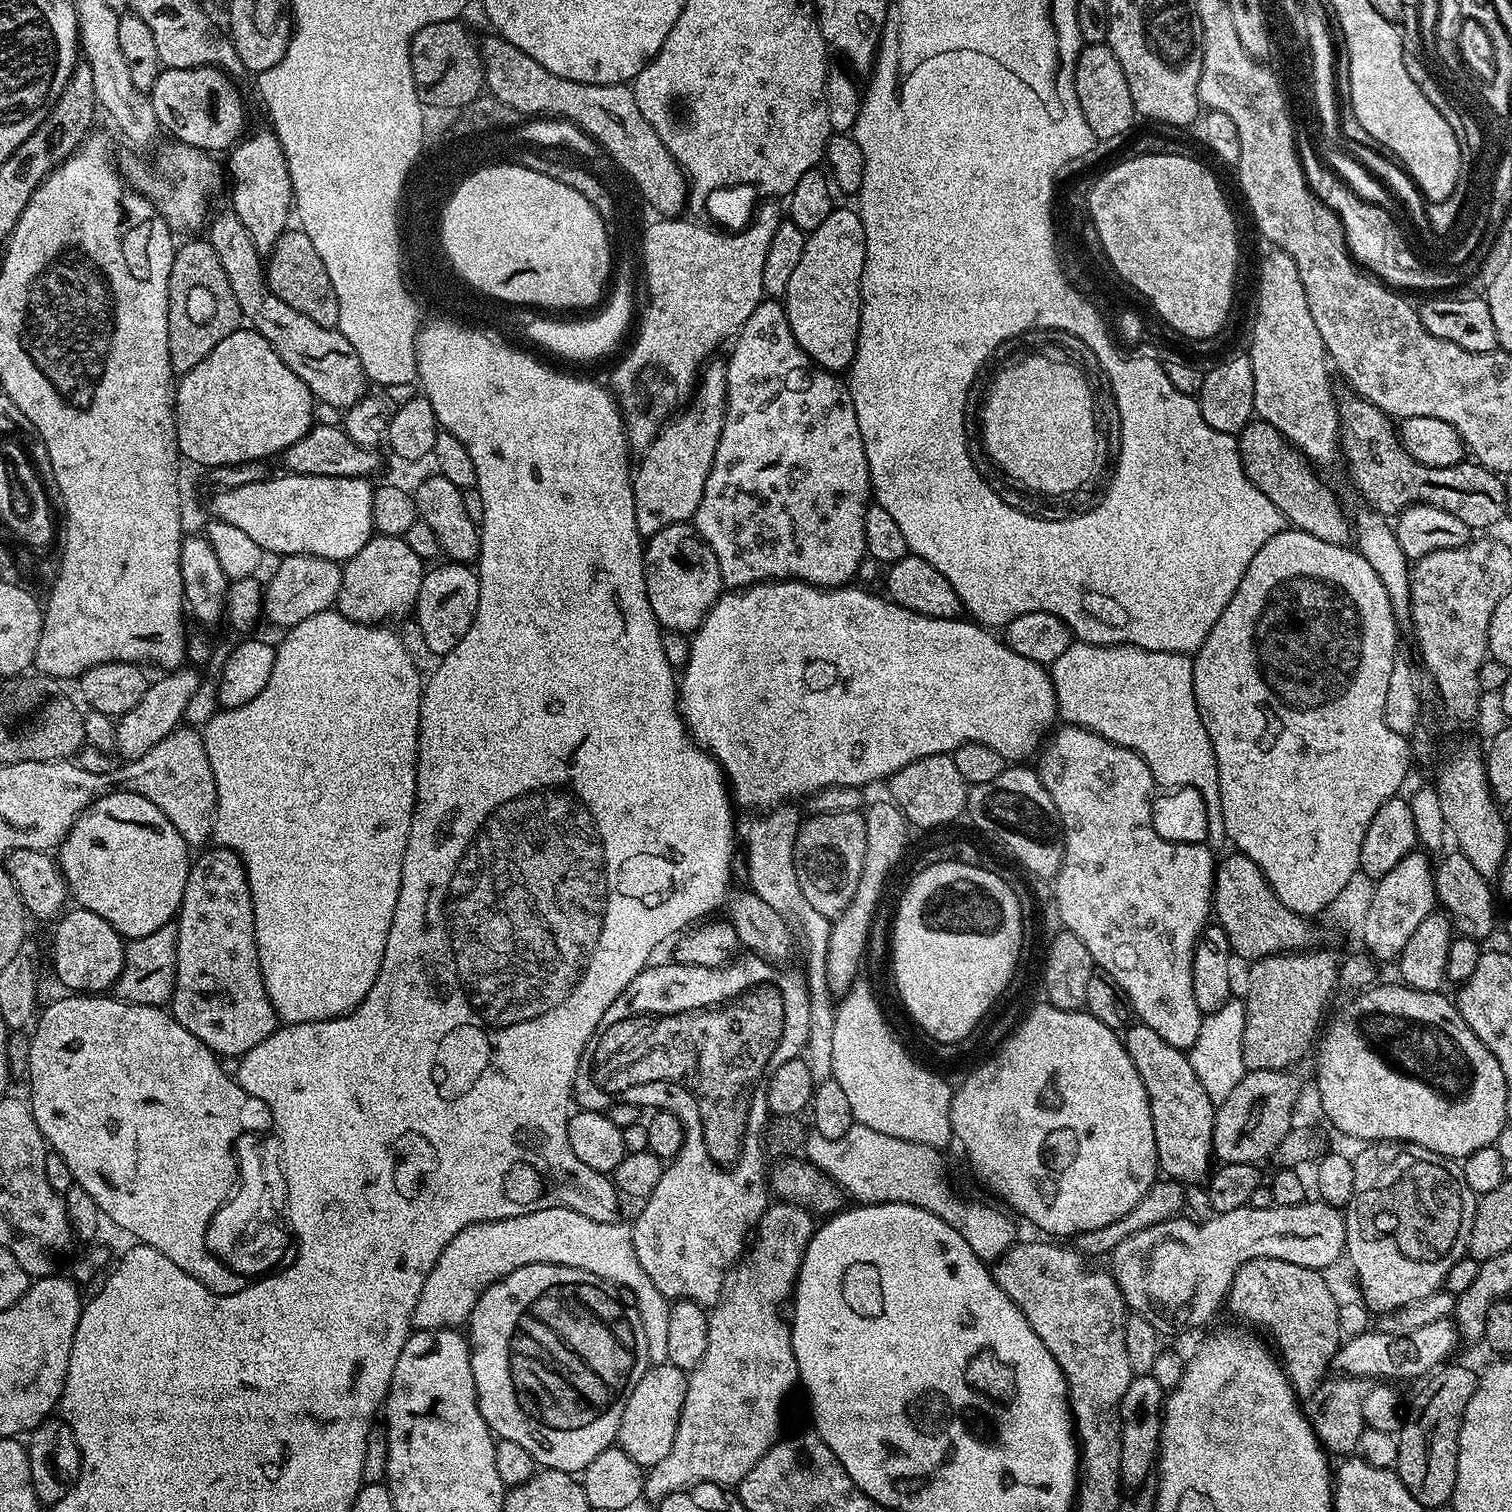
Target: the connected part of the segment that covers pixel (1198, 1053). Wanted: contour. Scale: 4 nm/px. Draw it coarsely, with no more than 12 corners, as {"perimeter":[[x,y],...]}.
{"perimeter":[[1243,999],[1201,1019],[1186,1052],[1217,1106],[1246,1071]]}

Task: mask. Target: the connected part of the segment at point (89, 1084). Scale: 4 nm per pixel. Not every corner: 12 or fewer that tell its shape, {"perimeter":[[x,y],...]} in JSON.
{"perimeter":[[64,994],[34,1122],[101,1213],[225,1295],[246,1094],[171,1011]]}

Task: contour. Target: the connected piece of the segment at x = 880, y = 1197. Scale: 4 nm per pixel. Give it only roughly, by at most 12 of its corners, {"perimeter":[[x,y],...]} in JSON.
{"perimeter":[[853,1123],[809,1131],[805,1159],[857,1203],[910,1204],[982,1261],[1017,1241],[1004,1213],[962,1202],[943,1153]]}

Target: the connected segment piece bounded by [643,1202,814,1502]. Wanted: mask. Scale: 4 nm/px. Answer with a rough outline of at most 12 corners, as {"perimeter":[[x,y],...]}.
{"perimeter":[[769,1203],[645,1501],[739,1485],[800,1378],[811,1211]]}

